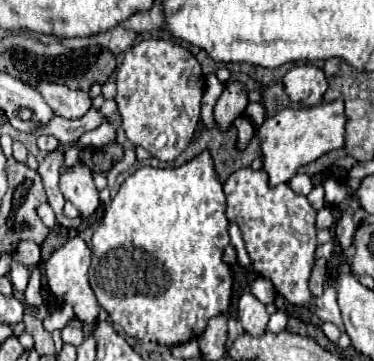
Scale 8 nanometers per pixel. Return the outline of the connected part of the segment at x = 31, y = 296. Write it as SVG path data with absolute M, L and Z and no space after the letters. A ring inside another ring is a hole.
M36 264L32 268L32 278L30 278L30 284L28 284L24 296L26 296L26 302L32 306L42 304L42 298L40 298L40 264Z

